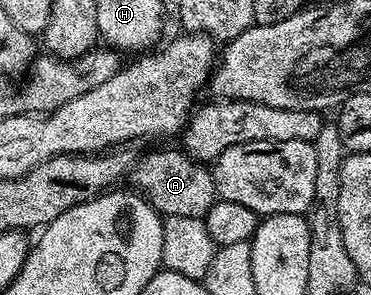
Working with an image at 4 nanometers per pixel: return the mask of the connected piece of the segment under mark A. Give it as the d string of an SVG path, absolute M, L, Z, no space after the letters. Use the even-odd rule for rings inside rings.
M169 148L166 152L149 152L133 165L128 183L152 204L156 212L166 216L200 216L204 218L219 198L212 171L202 161L193 160L184 150Z

